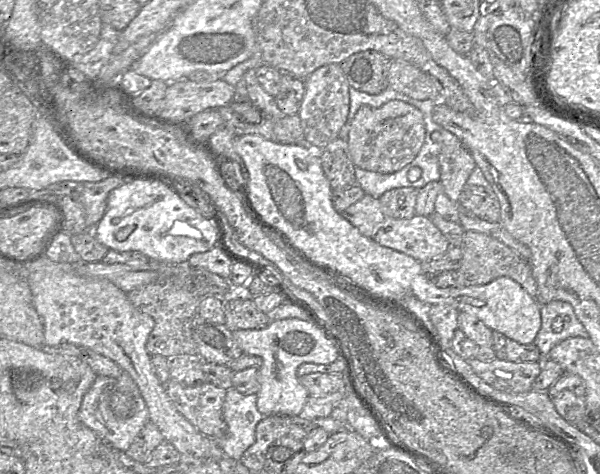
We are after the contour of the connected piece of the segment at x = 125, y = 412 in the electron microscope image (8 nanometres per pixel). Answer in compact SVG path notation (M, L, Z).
M125 371L118 377L97 375L82 399L78 419L93 430L101 440L124 452L150 421L146 402L133 378Z

